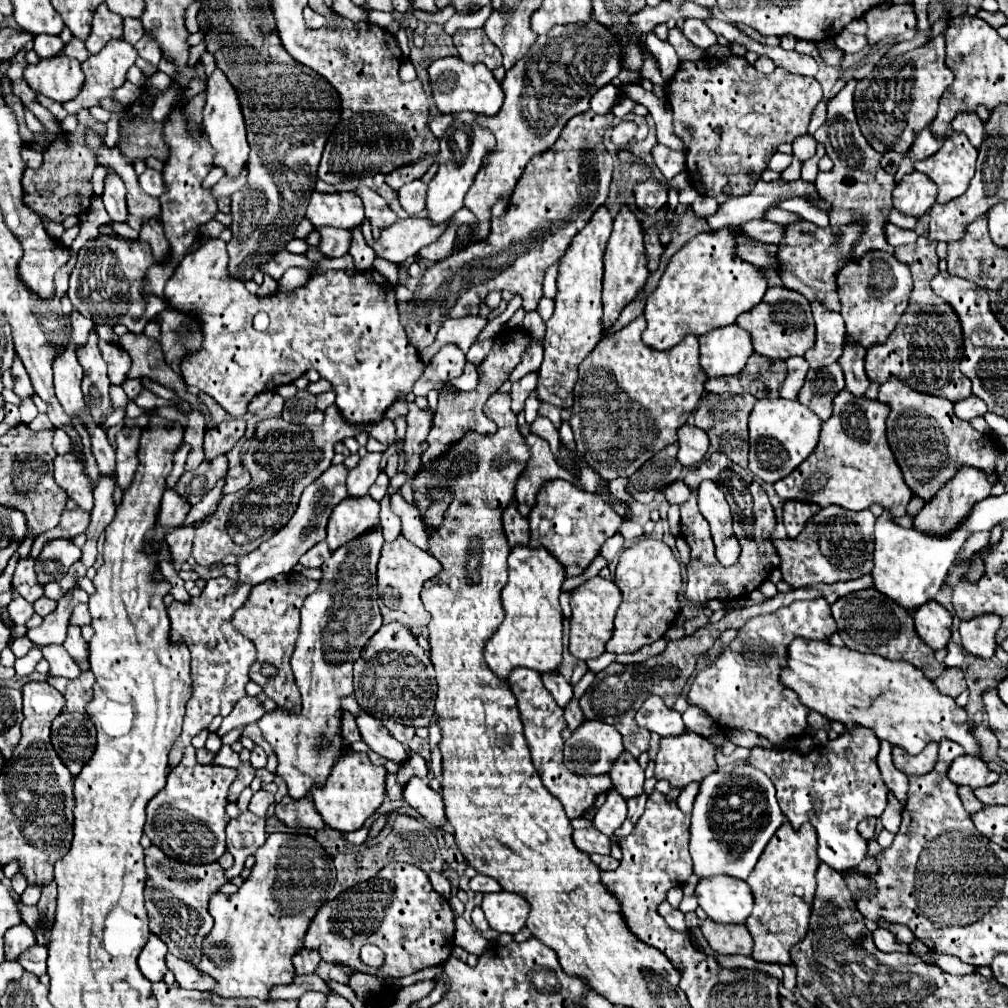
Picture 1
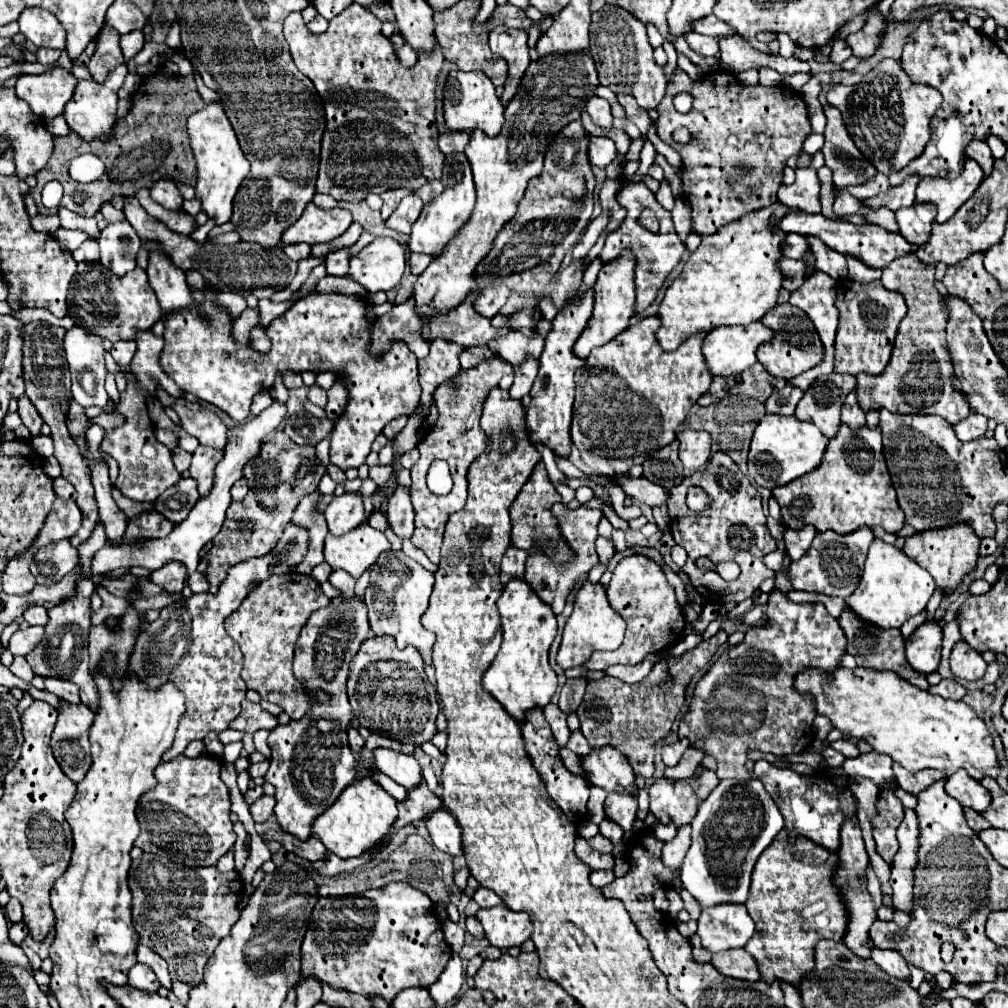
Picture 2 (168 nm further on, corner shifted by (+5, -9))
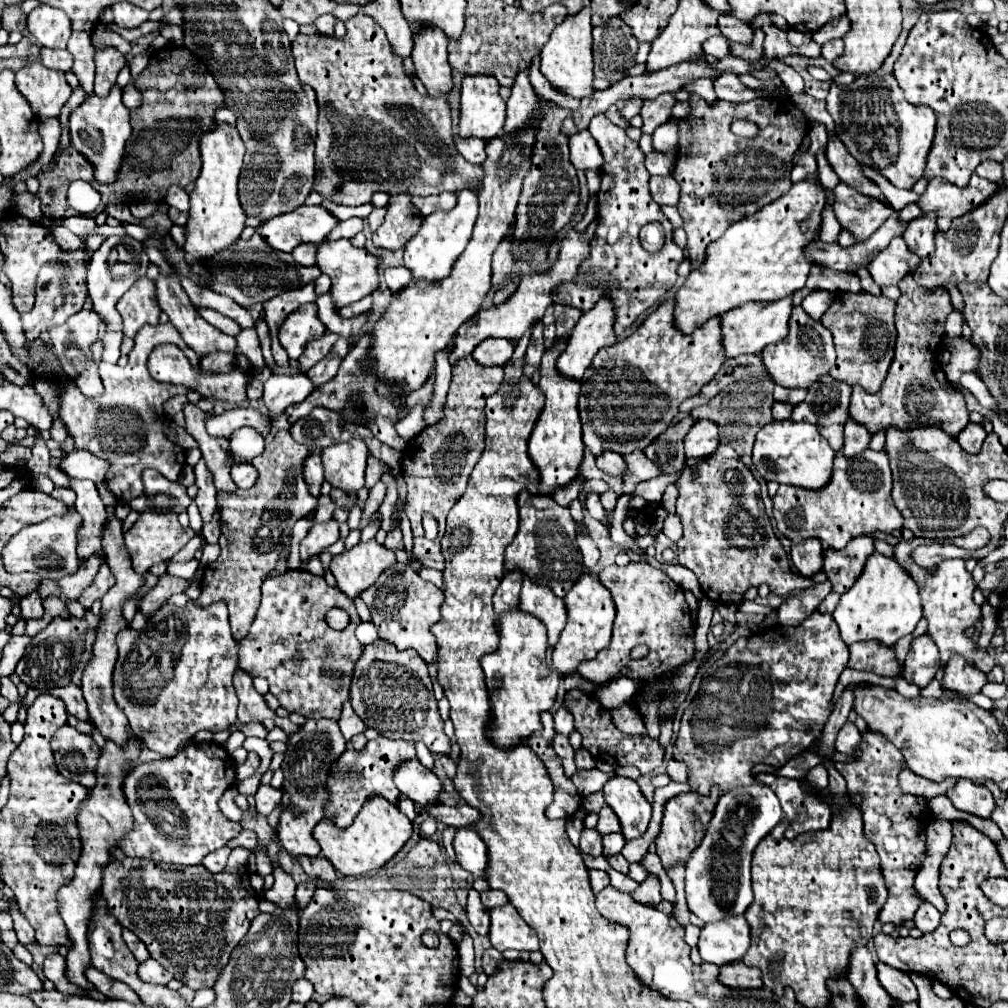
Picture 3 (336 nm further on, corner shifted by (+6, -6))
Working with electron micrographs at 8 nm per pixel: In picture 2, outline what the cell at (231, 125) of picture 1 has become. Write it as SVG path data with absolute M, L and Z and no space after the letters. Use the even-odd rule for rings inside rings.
M208 104L202 112L194 112L188 118L188 134L192 140L192 152L198 162L196 198L202 202L202 212L212 218L216 226L222 226L232 218L232 200L238 186L250 172L250 164L246 162L234 128L220 104Z

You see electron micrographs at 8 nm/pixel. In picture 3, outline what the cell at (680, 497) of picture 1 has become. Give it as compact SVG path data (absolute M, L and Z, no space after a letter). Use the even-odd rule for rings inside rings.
M603 451L603 455L597 457L597 467L613 477L623 477L627 471L627 465L623 461L623 457L615 451Z

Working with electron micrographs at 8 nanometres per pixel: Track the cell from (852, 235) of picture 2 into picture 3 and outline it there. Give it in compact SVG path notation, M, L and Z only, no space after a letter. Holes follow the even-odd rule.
M893 237L889 247L879 251L879 255L869 263L869 273L879 287L897 285L897 281L919 265L919 257L909 251L901 237Z

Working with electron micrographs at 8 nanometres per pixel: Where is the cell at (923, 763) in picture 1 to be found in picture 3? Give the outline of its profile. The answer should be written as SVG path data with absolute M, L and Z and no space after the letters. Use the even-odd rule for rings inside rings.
M903 769L901 775L899 775L899 787L901 787L905 793L923 795L923 797L929 797L929 799L947 793L947 789L951 789L953 785L955 785L953 779L945 779L945 781L941 781L941 783L929 783L929 779L921 779L919 775L915 775L915 773L909 771L909 769Z

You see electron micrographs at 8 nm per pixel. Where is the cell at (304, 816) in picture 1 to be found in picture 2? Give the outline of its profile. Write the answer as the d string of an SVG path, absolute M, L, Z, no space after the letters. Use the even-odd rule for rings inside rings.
M278 832L276 840L284 844L286 852L292 852L292 854L304 858L304 860L318 862L318 860L326 858L326 848L322 846L322 842L318 838L310 838L310 842L298 842L296 838L290 838L290 834Z

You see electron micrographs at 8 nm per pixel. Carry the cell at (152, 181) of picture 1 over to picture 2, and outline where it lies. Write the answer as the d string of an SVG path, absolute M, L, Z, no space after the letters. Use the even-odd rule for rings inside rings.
M170 180L156 182L156 184L150 188L150 194L152 194L152 198L154 198L158 204L162 204L162 206L168 208L168 210L180 210L180 208L182 208L184 198L182 198L178 186L176 186L174 182L170 182Z

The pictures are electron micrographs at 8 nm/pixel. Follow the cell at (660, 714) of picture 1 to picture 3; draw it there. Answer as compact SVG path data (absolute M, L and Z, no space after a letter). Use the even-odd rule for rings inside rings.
M671 759L671 761L667 763L667 773L669 773L669 777L671 777L673 781L687 781L687 767L685 767L685 763L681 763L681 761Z

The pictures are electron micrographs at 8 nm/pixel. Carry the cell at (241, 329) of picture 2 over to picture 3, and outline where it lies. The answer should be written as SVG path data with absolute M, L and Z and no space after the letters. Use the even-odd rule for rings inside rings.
M171 273L171 275L159 275L157 281L155 281L155 287L157 287L157 301L159 301L161 311L167 313L169 321L177 327L177 331L179 331L181 337L183 337L183 341L185 341L191 349L195 349L195 353L197 353L199 357L203 357L203 355L207 355L207 353L211 353L211 351L217 351L217 349L219 349L219 351L227 351L227 353L235 353L235 349L237 349L237 339L231 337L231 335L221 333L219 329L215 329L213 325L209 325L209 323L199 315L199 311L193 307L193 303L189 301L187 293L183 291L179 275L175 275L175 273Z

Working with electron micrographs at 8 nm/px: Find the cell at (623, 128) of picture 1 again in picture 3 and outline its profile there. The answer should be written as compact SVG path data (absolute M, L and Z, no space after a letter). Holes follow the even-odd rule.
M587 129L569 137L569 149L571 149L571 163L575 165L575 169L601 171L605 159L601 155L601 149L597 147L597 141Z

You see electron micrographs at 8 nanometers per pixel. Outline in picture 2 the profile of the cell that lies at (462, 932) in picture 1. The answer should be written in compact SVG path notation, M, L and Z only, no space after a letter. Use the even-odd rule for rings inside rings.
M452 953L446 967L449 968L444 969L440 975L440 980L434 986L430 986L430 996L434 998L434 1002L438 1006L456 998L456 994L458 994L462 982L464 982L464 970L462 970L462 962L460 962L458 953Z

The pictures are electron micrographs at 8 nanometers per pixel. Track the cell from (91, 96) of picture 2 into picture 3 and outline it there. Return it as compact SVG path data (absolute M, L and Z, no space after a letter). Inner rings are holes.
M113 85L107 97L97 97L95 93L91 93L69 117L71 143L95 165L95 179L99 183L113 183L117 179L121 167L121 155L129 135L131 135L129 109L121 103L119 85Z

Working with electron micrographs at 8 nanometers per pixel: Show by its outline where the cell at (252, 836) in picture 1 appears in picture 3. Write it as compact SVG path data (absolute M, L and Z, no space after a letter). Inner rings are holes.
M221 801L219 803L219 807L221 807L221 811L223 811L223 815L227 817L227 819L231 819L231 821L241 821L241 817L243 817L243 811L233 803L233 801Z

